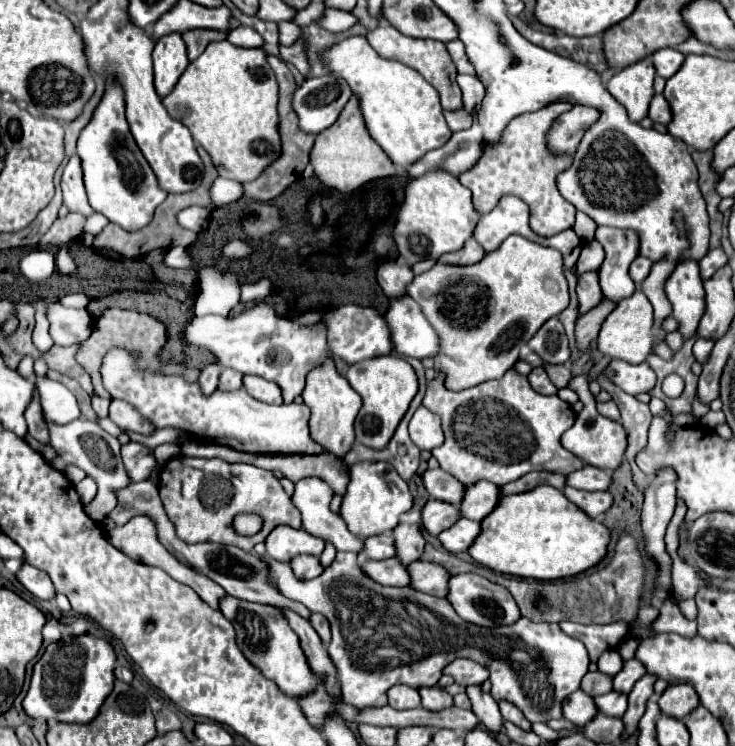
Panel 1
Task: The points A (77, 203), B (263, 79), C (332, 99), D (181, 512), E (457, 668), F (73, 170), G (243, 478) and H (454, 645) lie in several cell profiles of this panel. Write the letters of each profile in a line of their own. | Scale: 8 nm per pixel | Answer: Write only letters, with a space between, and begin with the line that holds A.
A F
B
C
D G
E
H

